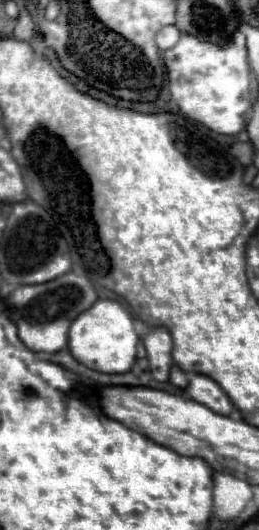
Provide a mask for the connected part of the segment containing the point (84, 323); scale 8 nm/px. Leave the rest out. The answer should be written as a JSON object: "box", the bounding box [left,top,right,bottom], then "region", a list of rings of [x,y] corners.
{"box":[69,299,139,373],"region":[[[97,299],[91,309],[81,313],[69,327],[69,349],[73,357],[89,369],[101,373],[127,373],[137,361],[139,337],[133,327],[131,313],[111,299]]]}

